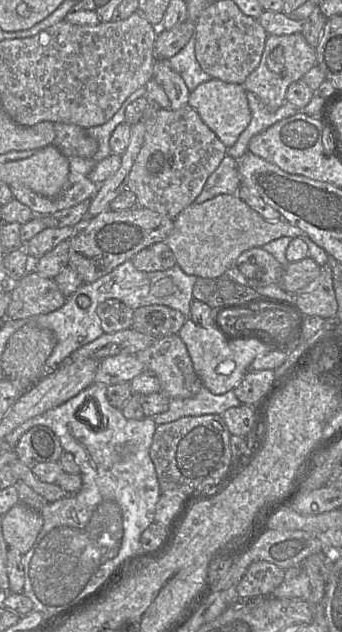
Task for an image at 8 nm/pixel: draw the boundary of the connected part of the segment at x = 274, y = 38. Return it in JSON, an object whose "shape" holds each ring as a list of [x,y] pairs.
{"shape":[[[302,33],[268,35],[259,65],[248,75],[242,86],[254,93],[270,111],[276,111],[285,101],[289,85],[301,79],[316,65],[315,48]]]}

